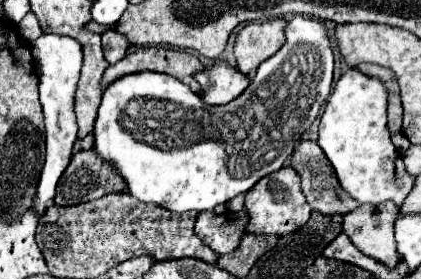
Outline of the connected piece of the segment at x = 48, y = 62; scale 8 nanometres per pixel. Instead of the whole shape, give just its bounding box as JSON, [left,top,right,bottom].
[33,35,83,215]

